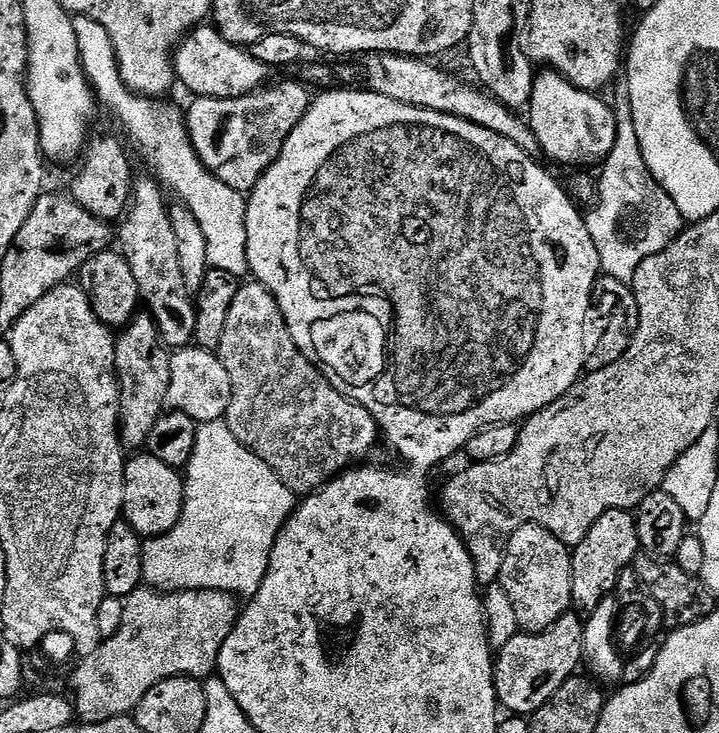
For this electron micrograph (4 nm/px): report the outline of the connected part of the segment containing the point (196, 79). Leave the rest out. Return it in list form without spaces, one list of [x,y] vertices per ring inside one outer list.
[[[212,26],[193,28],[180,41],[174,53],[174,63],[177,81],[181,85],[184,83],[196,98],[242,98],[251,92],[259,92],[269,83],[270,69],[258,62],[258,58],[254,58],[247,47],[230,43]]]

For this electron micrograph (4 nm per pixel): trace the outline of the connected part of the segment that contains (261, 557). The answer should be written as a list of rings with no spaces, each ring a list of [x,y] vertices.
[[[215,420],[214,423],[200,424],[197,427],[194,454],[191,456],[184,472],[184,506],[183,514],[180,515],[173,530],[164,536],[154,536],[144,540],[144,557],[142,558],[142,570],[144,571],[144,584],[149,588],[161,592],[194,592],[205,588],[206,590],[218,590],[219,592],[231,592],[240,598],[251,598],[262,586],[265,580],[266,570],[269,566],[269,554],[272,553],[273,544],[289,517],[295,511],[296,496],[286,487],[285,483],[278,478],[272,467],[266,466],[250,449],[242,446],[230,430],[227,421]]]

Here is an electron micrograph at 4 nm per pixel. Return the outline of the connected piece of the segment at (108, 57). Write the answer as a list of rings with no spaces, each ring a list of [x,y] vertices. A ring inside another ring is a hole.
[[[77,16],[74,19],[74,34],[78,38],[78,54],[80,55],[80,61],[82,62],[82,66],[84,67],[84,72],[88,75],[88,83],[92,85],[92,90],[96,94],[96,99],[99,101],[101,105],[104,104],[109,108],[110,111],[113,112],[114,115],[120,119],[120,124],[122,127],[128,131],[127,139],[137,144],[138,147],[144,151],[144,156],[149,160],[150,163],[156,167],[155,175],[158,177],[161,185],[169,193],[176,192],[176,196],[181,205],[183,207],[189,208],[190,211],[194,214],[194,218],[198,218],[198,226],[202,226],[202,234],[206,237],[206,258],[208,259],[208,267],[209,268],[217,268],[218,270],[226,270],[229,274],[234,274],[235,276],[244,278],[249,275],[248,269],[248,250],[246,248],[246,210],[248,209],[248,202],[245,196],[245,193],[239,192],[238,190],[234,190],[230,186],[226,186],[226,182],[222,182],[218,178],[214,178],[214,174],[210,174],[210,170],[206,170],[206,166],[203,162],[198,158],[198,154],[194,150],[194,146],[192,145],[192,139],[188,136],[188,125],[186,123],[186,116],[183,111],[180,112],[175,108],[172,104],[164,104],[168,102],[161,102],[156,98],[149,98],[147,96],[138,96],[135,92],[124,85],[124,79],[122,78],[122,74],[120,73],[120,65],[116,63],[116,51],[114,50],[114,46],[110,40],[110,34],[106,34],[106,30],[101,26],[98,22],[94,22],[90,18],[86,18],[85,16]]]

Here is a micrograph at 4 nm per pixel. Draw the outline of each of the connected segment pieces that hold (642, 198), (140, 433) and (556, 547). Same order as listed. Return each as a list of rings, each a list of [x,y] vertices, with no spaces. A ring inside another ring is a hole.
[[[622,78],[615,81],[609,87],[608,94],[607,103],[615,116],[617,136],[613,149],[601,165],[597,201],[589,211],[591,213],[585,215],[585,220],[598,250],[601,273],[631,285],[638,266],[672,244],[680,236],[686,222],[674,200],[646,166],[634,125],[628,80]]]
[[[138,314],[116,336],[116,376],[120,380],[120,442],[125,449],[140,450],[147,445],[154,422],[166,411],[166,390],[170,390],[170,366],[172,352],[156,325],[151,314]]]
[[[527,524],[514,534],[504,552],[499,587],[506,590],[522,632],[545,632],[572,608],[572,553],[541,524]]]

